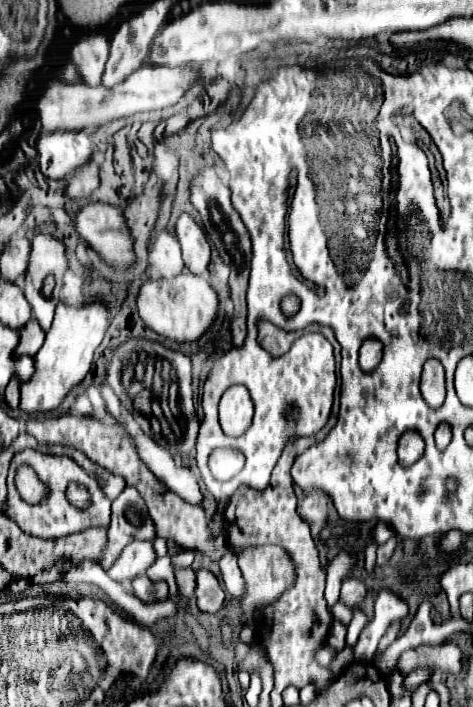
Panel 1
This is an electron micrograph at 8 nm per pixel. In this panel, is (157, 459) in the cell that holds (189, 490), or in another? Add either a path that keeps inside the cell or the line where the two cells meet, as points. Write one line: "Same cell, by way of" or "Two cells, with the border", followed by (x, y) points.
Same cell, by way of (173, 476)

